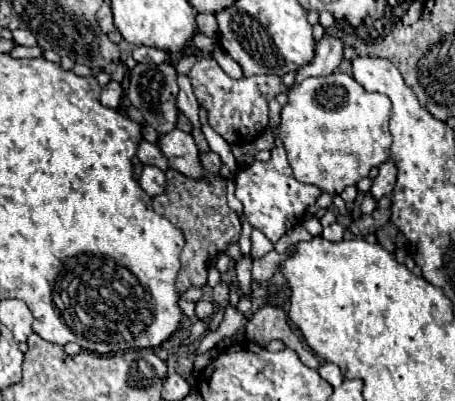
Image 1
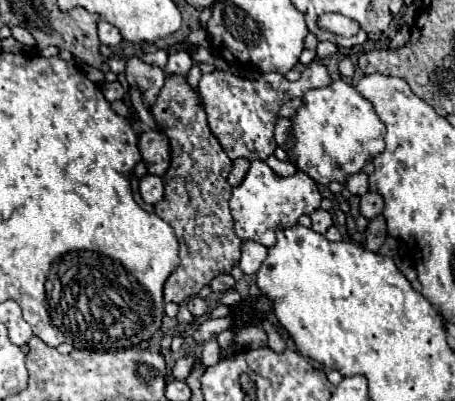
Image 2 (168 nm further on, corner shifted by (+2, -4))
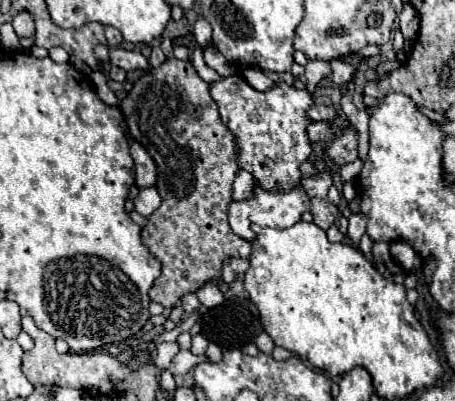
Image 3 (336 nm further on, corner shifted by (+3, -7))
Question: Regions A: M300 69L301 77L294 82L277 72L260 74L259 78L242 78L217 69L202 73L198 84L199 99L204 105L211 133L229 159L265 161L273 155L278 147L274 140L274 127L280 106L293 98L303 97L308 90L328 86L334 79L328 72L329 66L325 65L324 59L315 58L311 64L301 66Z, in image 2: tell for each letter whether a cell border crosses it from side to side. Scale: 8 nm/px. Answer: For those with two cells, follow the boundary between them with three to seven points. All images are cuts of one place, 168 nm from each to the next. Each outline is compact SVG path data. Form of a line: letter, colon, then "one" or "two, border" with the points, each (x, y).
A: one

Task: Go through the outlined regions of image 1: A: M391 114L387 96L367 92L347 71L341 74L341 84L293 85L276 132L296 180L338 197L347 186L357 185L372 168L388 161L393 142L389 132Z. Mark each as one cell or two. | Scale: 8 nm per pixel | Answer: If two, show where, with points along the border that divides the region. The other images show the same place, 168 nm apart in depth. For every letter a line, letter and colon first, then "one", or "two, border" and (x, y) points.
A: one

